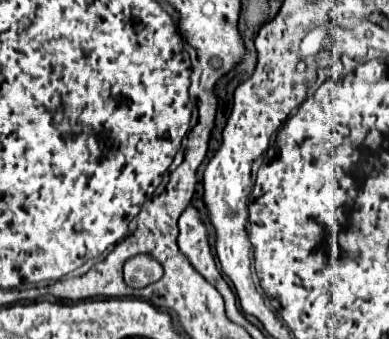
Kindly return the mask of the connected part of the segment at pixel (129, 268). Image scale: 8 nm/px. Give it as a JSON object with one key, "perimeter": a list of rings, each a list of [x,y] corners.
{"perimeter":[[[148,254],[130,257],[124,263],[124,281],[126,285],[136,287],[136,289],[158,281],[163,273],[161,264]]]}

